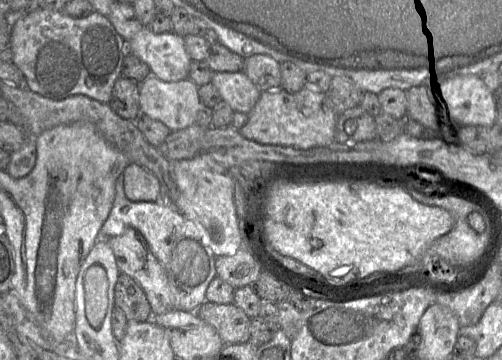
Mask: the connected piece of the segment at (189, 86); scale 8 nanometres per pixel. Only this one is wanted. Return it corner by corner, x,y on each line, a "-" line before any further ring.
149,75
139,84
140,113
164,123
171,132
196,123
198,87
189,77
165,82

